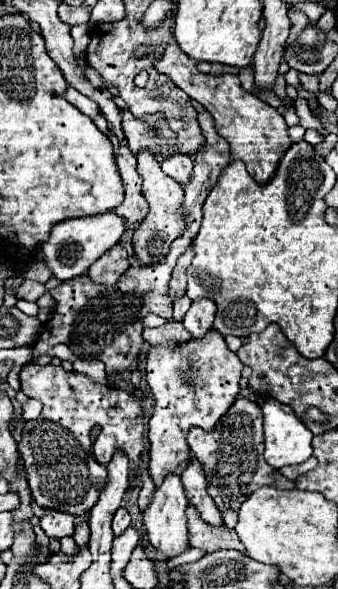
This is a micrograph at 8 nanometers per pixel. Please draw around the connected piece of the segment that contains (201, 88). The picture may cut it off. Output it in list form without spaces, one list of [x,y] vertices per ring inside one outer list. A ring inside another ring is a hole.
[[[166,43],[162,55],[156,59],[154,69],[168,75],[184,93],[192,99],[202,103],[202,107],[214,117],[218,133],[230,143],[232,159],[240,159],[246,163],[248,173],[258,183],[266,183],[278,165],[278,157],[290,147],[288,125],[284,117],[270,107],[268,103],[260,101],[256,95],[242,89],[240,79],[236,75],[206,75],[198,73],[196,63],[174,43]]]

